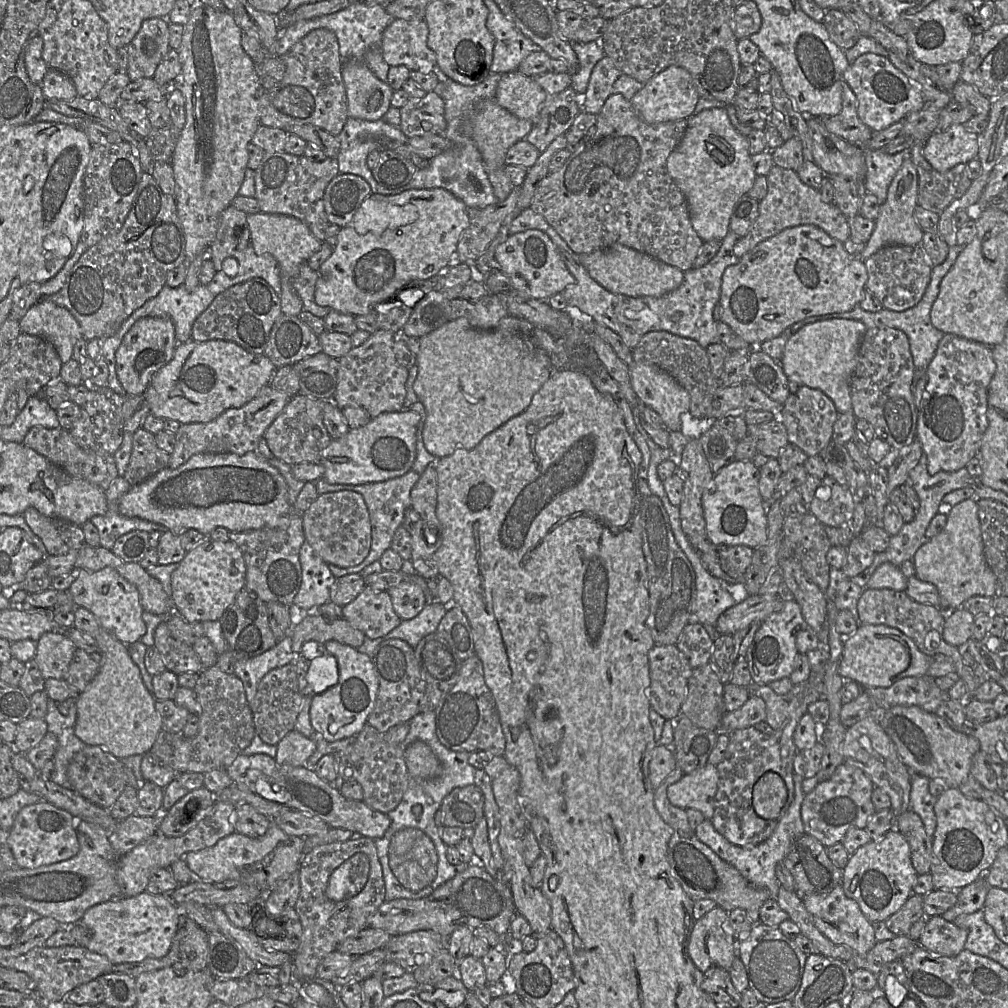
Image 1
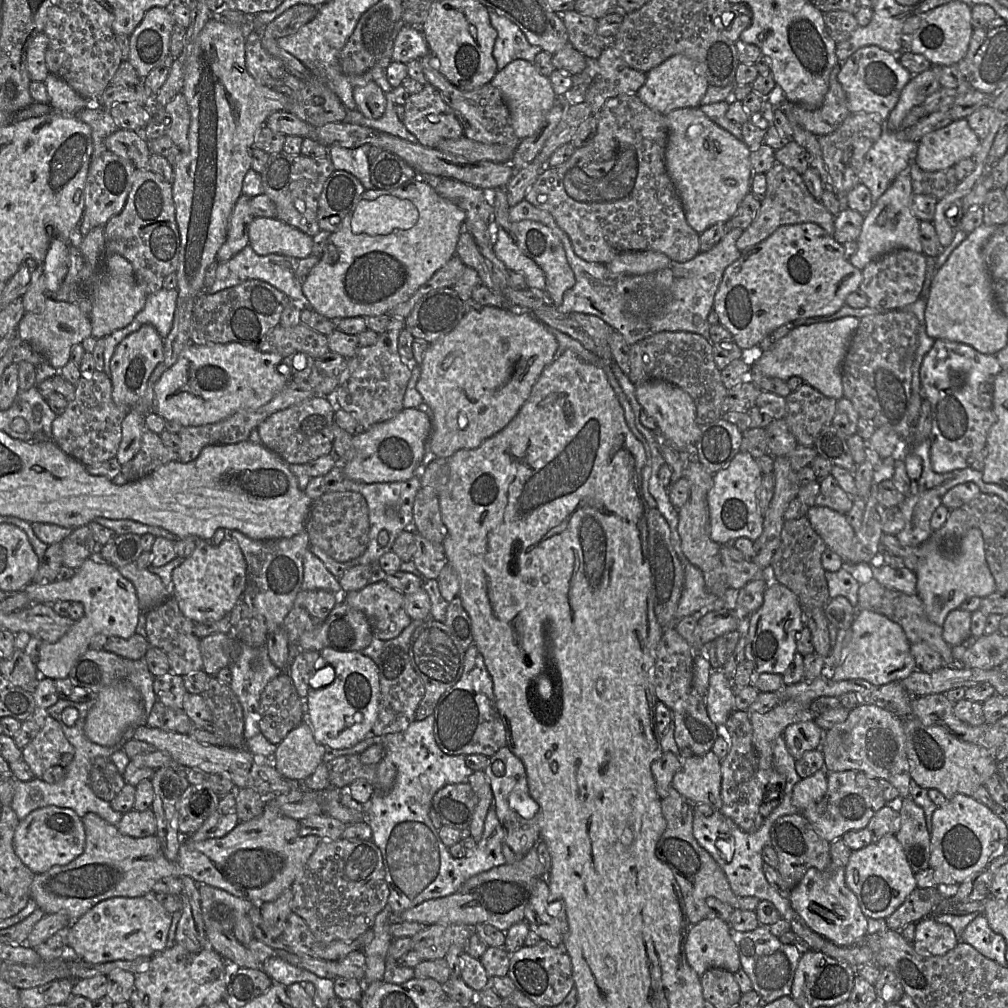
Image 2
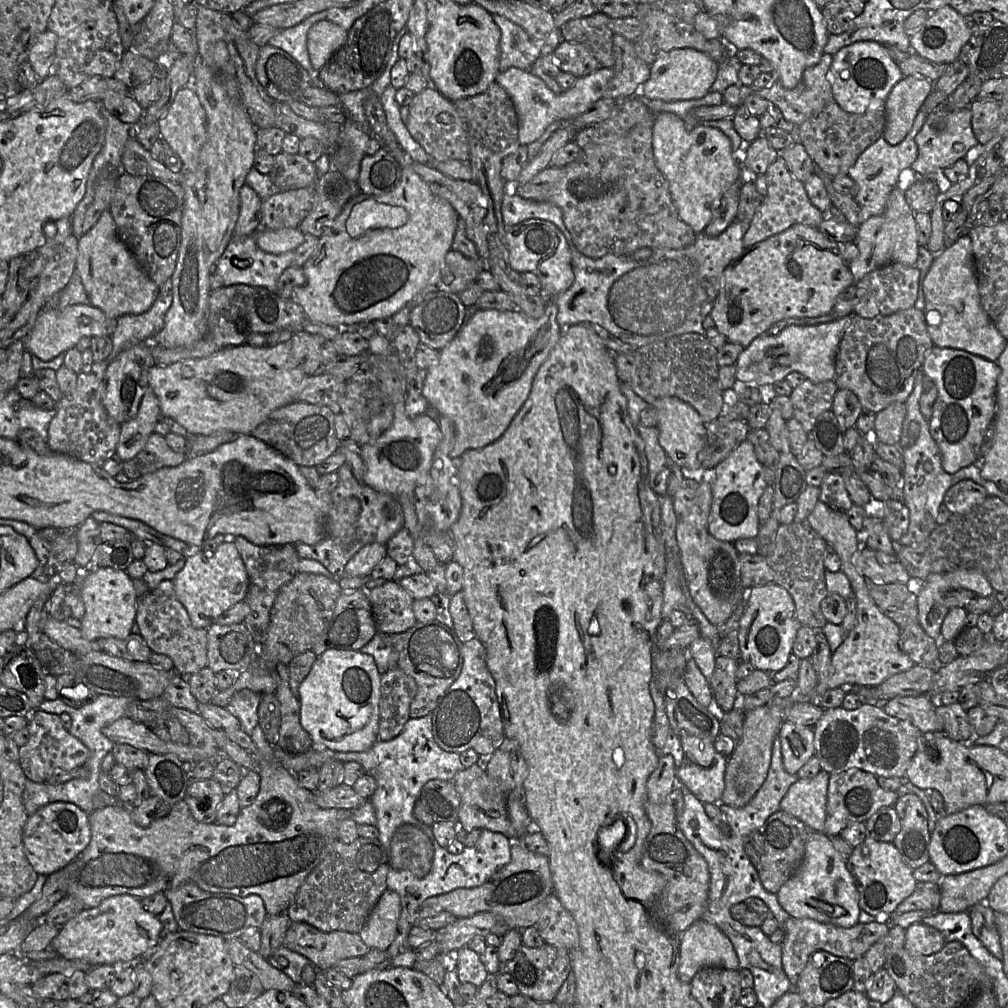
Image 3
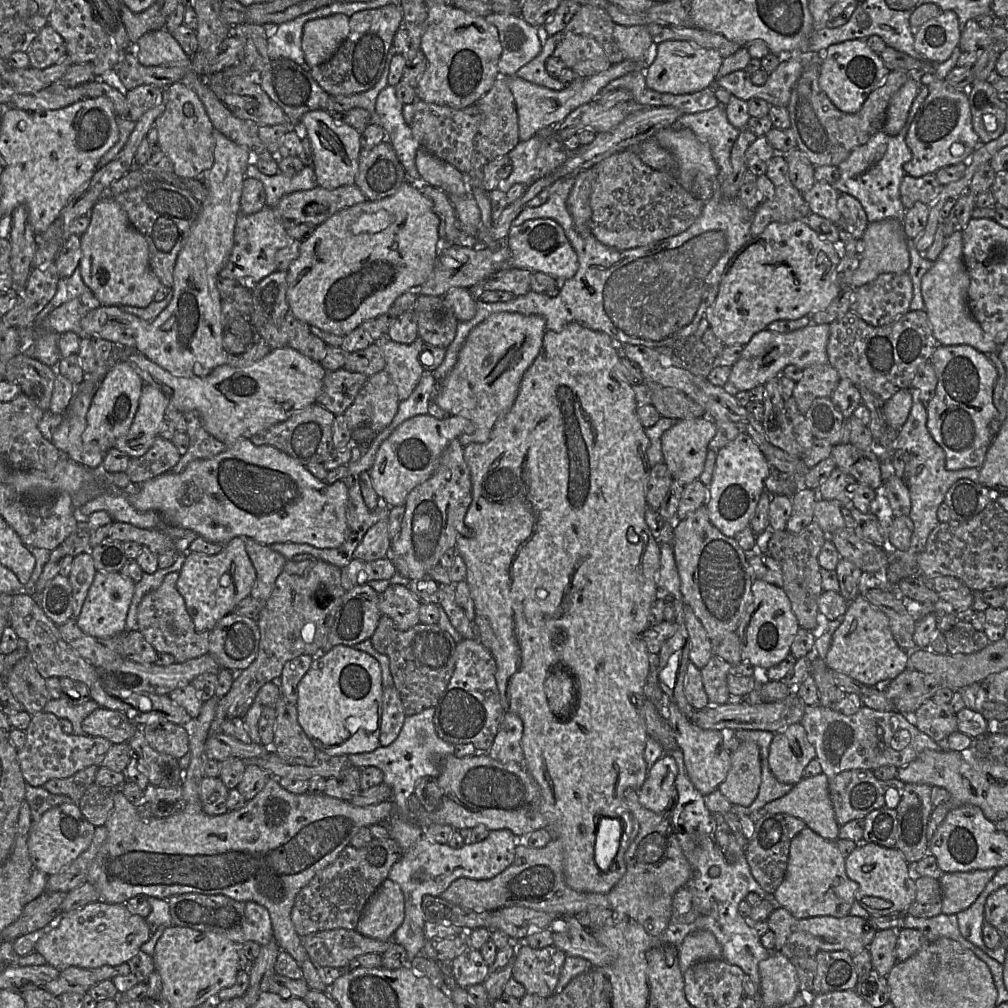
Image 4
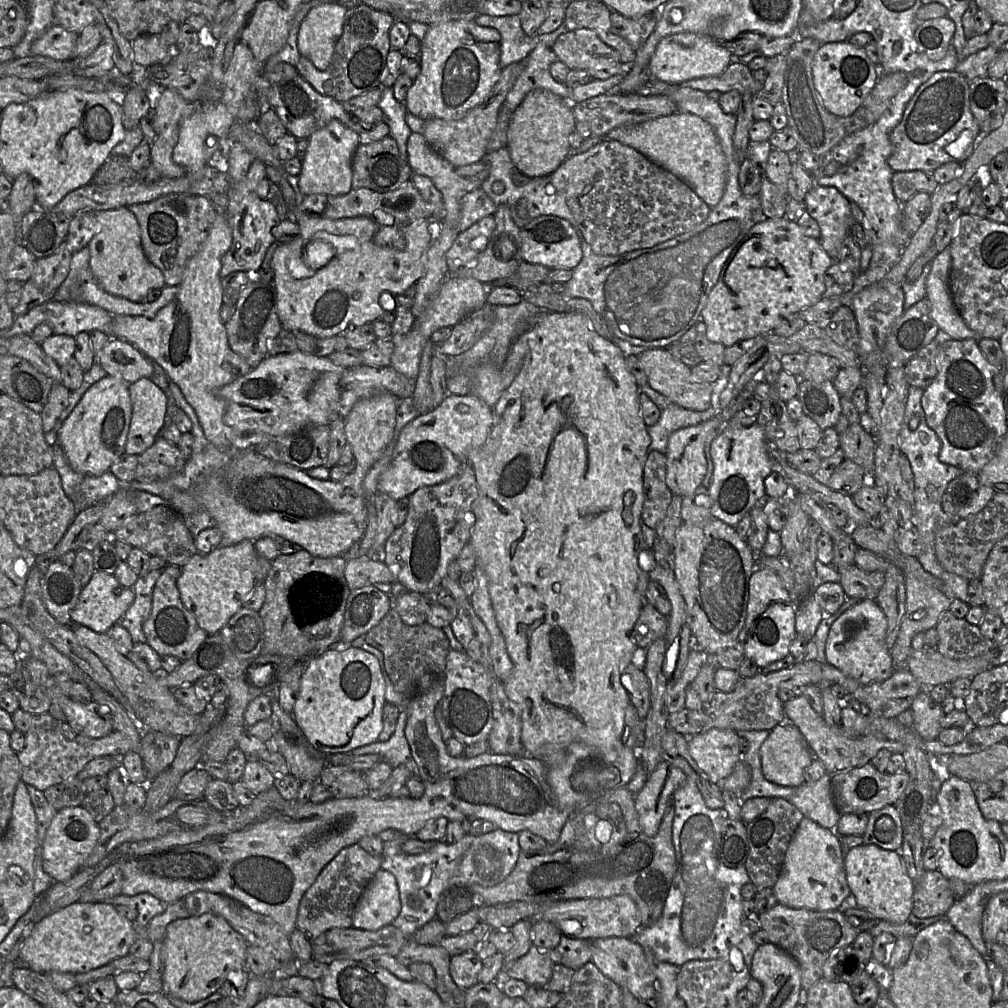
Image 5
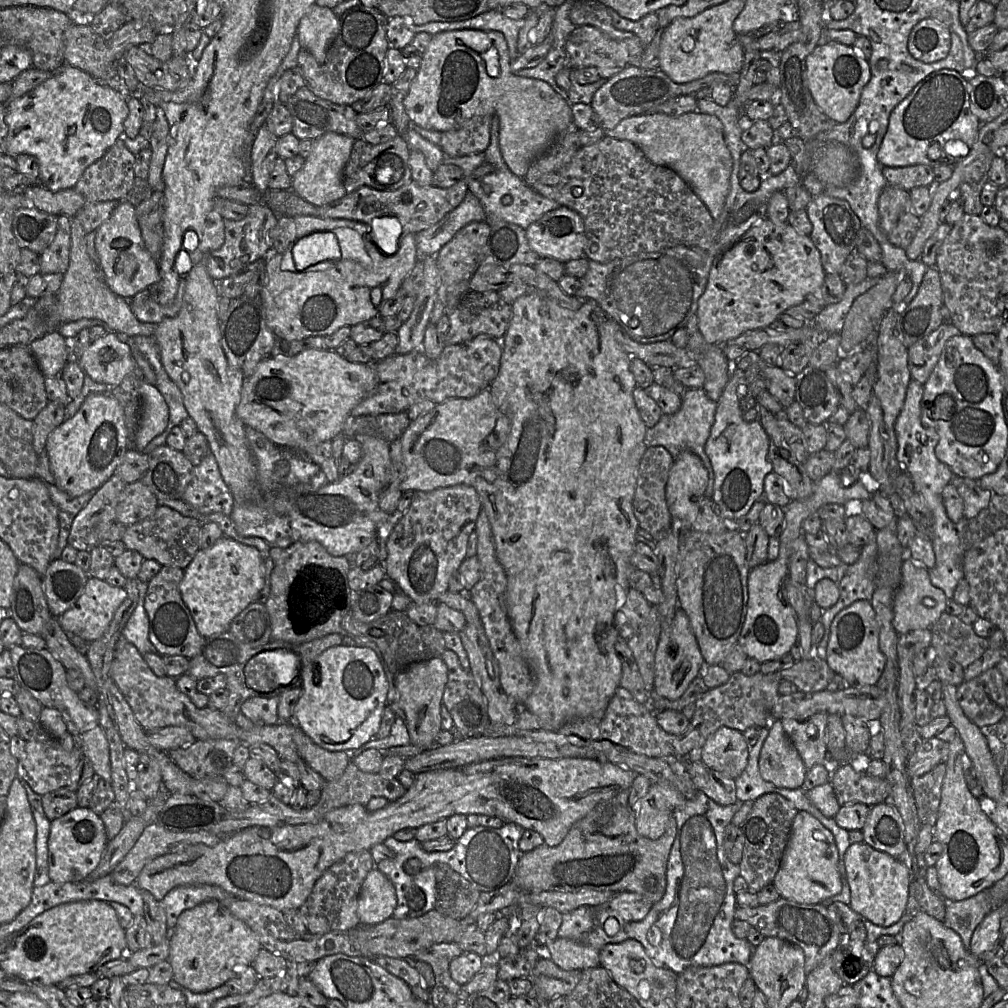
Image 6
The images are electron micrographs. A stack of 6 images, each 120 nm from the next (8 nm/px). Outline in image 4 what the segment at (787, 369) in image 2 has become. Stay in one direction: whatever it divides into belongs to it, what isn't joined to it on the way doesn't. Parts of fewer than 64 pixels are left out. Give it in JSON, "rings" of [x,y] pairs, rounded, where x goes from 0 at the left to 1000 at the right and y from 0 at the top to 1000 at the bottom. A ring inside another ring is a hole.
{"rings":[[[822,322],[799,323],[782,330],[759,326],[748,331],[738,343],[733,357],[726,363],[722,378],[733,388],[743,388],[751,382],[758,382],[767,374],[773,374],[781,362],[789,362],[799,366],[808,361],[822,360],[820,353]]]}

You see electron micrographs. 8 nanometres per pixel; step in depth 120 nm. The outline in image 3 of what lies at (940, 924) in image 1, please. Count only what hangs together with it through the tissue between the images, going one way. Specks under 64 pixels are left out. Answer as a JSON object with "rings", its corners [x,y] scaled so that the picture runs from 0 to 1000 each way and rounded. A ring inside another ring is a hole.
{"rings":[[[908,916],[899,922],[897,941],[906,948],[921,948],[933,943],[938,933],[930,922]]]}

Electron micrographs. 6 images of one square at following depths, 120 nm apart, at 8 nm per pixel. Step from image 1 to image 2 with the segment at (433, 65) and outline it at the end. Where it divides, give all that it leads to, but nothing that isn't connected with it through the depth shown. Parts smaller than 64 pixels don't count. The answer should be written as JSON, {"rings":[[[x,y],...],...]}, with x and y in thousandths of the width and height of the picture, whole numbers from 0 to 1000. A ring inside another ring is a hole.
{"rings":[[[402,25],[395,33],[390,46],[389,60],[406,63],[428,53],[417,27]]]}

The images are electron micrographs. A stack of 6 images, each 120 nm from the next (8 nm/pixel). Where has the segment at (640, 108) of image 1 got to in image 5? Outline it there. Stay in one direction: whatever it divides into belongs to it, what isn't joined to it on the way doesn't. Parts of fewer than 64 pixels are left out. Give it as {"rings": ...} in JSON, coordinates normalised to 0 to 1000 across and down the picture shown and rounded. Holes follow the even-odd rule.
{"rings":[[[679,32],[659,37],[651,47],[643,65],[647,78],[674,83],[690,77],[714,74],[724,64],[725,56],[726,53],[718,43],[703,35]]]}

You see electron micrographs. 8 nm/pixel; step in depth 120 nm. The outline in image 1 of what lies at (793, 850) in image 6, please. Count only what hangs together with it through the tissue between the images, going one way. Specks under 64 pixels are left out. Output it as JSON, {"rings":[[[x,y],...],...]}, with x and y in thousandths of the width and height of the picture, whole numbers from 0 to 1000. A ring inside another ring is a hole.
{"rings":[[[834,877],[821,887],[803,887],[796,895],[811,922],[830,938],[840,938],[850,946],[858,947],[869,937],[865,916],[858,910],[851,896],[841,891]]]}

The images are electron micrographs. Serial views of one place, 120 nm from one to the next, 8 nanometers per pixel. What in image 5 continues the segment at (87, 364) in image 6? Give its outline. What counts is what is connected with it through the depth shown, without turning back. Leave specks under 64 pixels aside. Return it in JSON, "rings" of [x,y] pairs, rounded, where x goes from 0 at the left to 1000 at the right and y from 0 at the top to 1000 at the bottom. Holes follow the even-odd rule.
{"rings":[[[110,335],[99,349],[97,360],[108,373],[131,381],[140,375],[150,375],[152,358],[127,339]]]}

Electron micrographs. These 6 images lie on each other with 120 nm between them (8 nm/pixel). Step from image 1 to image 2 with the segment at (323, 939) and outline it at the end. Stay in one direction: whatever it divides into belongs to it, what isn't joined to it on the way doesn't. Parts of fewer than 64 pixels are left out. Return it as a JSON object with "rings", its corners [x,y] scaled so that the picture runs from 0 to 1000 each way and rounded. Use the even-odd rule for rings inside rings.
{"rings":[[[319,833],[289,879],[289,903],[305,916],[315,935],[352,934],[369,922],[374,907],[385,896],[386,880],[382,867],[378,844],[369,833]]]}

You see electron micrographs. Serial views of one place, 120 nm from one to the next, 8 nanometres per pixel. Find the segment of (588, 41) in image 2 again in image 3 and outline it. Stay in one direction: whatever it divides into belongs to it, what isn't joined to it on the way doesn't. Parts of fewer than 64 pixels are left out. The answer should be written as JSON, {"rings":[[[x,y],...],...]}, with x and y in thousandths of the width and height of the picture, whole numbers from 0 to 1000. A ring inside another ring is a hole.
{"rings":[[[597,12],[563,21],[557,28],[559,40],[581,45],[596,65],[608,67],[608,35],[606,18]]]}

